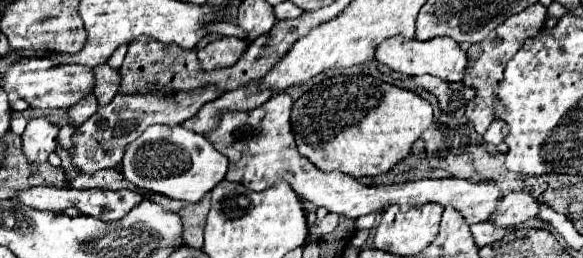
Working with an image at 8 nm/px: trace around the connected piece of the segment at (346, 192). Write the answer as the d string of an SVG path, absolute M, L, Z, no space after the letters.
M274 93L254 111L224 113L218 129L208 135L208 141L230 159L226 181L242 183L252 191L264 191L270 185L288 181L302 199L350 219L358 219L360 215L368 215L372 211L382 211L388 205L398 205L400 211L408 211L426 203L438 203L442 207L452 205L468 223L482 223L490 219L490 213L500 201L500 189L492 183L470 183L464 179L418 179L402 185L366 187L340 171L322 173L296 149L290 127L292 105L294 101L288 93Z

